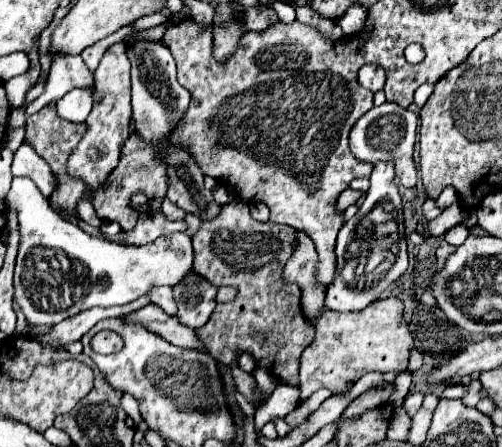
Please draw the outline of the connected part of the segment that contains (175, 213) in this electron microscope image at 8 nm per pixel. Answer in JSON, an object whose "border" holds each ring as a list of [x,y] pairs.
{"border":[[[168,199],[162,201],[162,213],[164,213],[164,217],[168,221],[182,221],[186,217],[186,213],[180,207],[176,207],[172,201],[168,201]]]}

